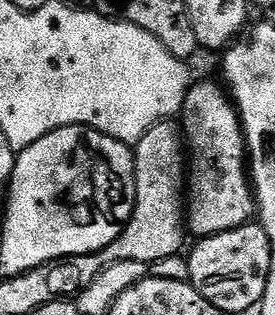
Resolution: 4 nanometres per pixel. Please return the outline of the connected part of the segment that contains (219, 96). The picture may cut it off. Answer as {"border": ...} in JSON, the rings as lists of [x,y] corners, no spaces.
{"border":[[[203,80],[192,83],[187,90],[187,97],[183,99],[183,111],[181,113],[181,127],[185,137],[185,152],[189,157],[189,191],[185,196],[185,224],[195,238],[205,236],[216,236],[222,232],[229,230],[237,230],[241,226],[252,223],[257,216],[257,205],[255,202],[255,193],[251,186],[251,178],[249,175],[249,157],[247,155],[247,138],[243,135],[243,124],[239,120],[239,109],[235,107],[230,95],[225,91],[222,83],[214,84],[211,80]]]}

